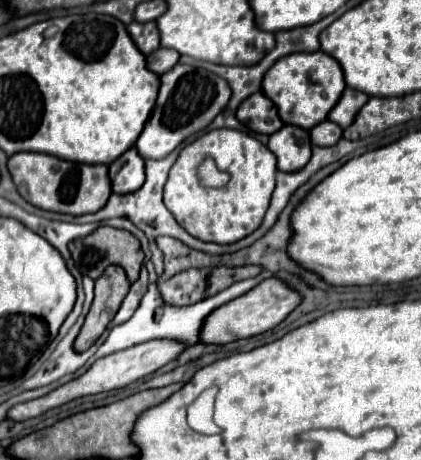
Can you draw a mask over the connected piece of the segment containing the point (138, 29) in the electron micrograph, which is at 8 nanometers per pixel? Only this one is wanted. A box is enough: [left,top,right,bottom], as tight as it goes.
[127,21,159,55]

